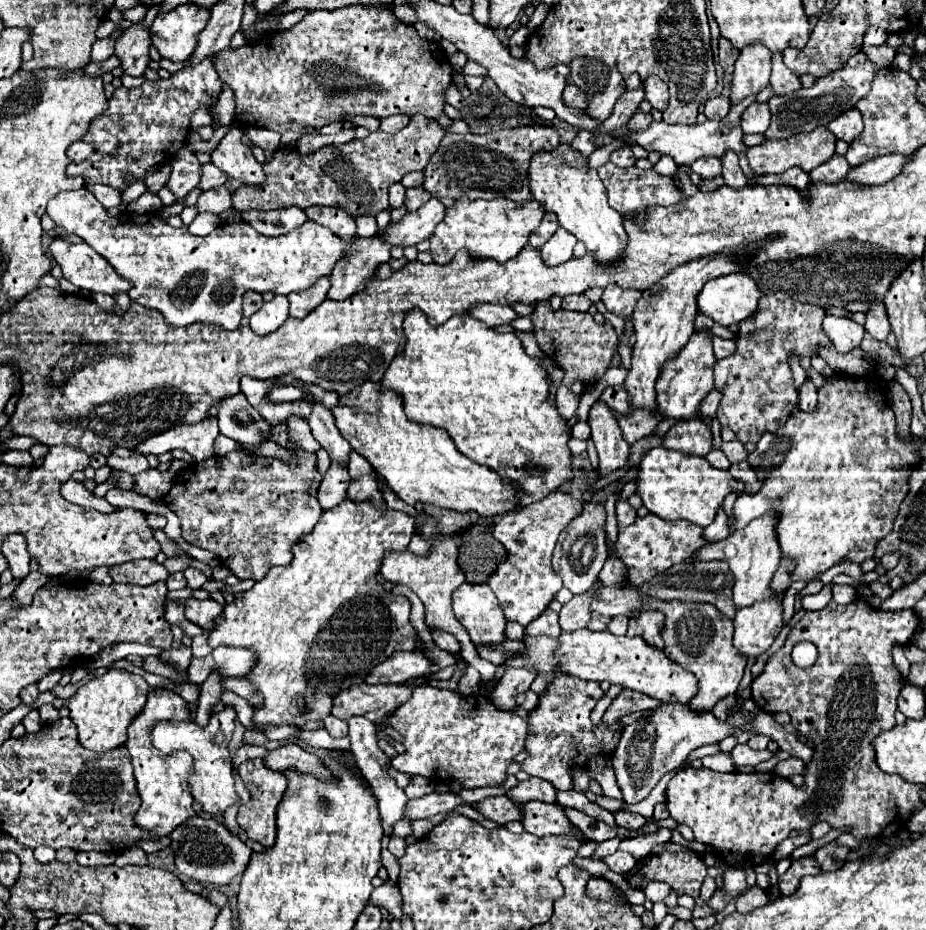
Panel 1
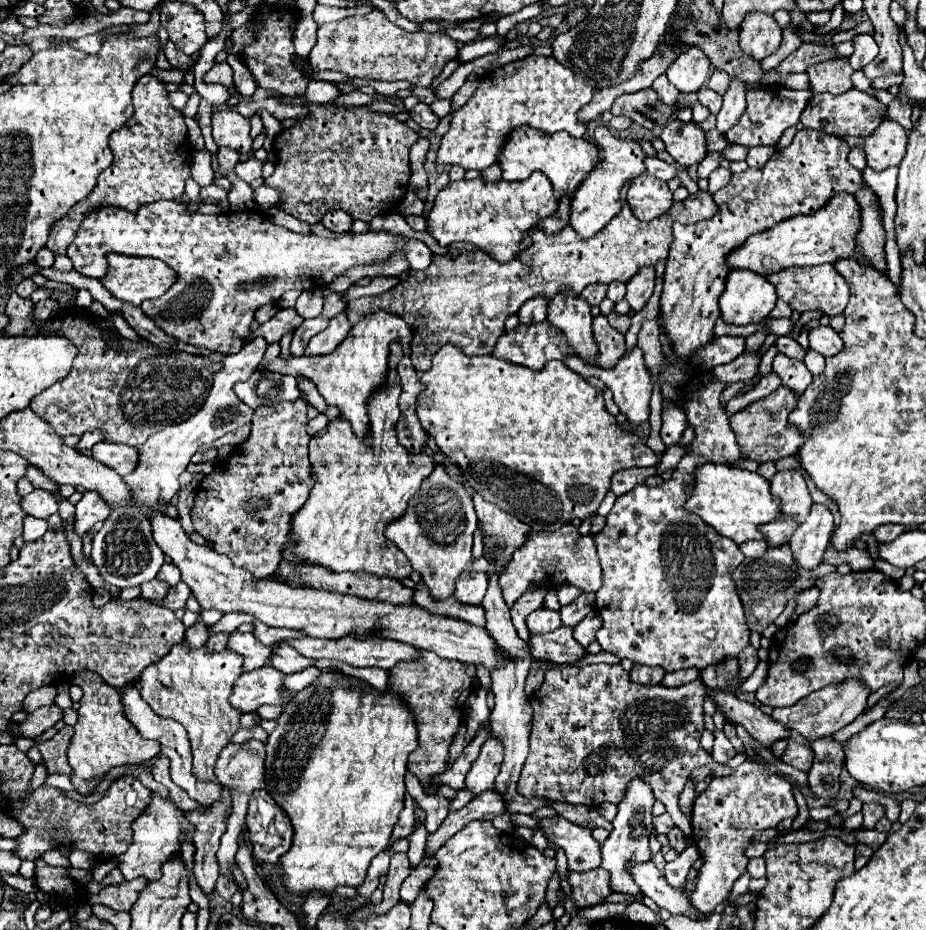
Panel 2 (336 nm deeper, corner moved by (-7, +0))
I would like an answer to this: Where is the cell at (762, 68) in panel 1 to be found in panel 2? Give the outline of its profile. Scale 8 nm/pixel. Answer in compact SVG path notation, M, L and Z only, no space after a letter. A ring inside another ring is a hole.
M750 12L740 24L740 48L754 60L774 54L782 42L782 28L762 12Z

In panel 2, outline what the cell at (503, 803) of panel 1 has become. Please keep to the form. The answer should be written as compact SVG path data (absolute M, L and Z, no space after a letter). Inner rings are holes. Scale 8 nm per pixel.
M564 816L538 818L536 822L548 842L566 852L568 870L586 872L600 866L600 844L592 838L590 828L576 826Z

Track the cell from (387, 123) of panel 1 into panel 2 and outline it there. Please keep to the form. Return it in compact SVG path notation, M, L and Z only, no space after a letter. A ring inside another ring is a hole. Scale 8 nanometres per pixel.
M418 102L418 104L410 110L410 118L412 118L418 126L428 128L428 130L434 130L434 128L438 126L438 122L440 122L440 118L430 110L430 106L426 106L426 104L422 104L422 102Z

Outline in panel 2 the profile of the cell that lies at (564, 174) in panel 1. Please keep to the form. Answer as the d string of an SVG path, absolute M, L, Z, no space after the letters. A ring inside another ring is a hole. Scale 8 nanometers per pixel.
M520 126L510 134L508 142L504 144L498 156L498 164L502 166L504 180L526 180L528 174L540 170L550 178L556 192L560 192L562 196L572 196L578 184L588 176L588 172L600 164L600 158L598 146L584 138L574 138L568 132L544 134L536 128Z

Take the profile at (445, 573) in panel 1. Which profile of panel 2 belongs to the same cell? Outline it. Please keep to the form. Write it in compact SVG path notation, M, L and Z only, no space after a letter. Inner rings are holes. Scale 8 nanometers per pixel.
M436 464L434 472L422 482L420 490L408 502L404 516L388 524L386 538L392 540L408 556L412 568L420 572L434 600L446 600L454 592L454 582L462 572L503 572L502 567L488 564L484 558L474 558L472 536L476 524L478 518L472 506L472 498L466 494L464 486L454 482L444 472L444 468Z

